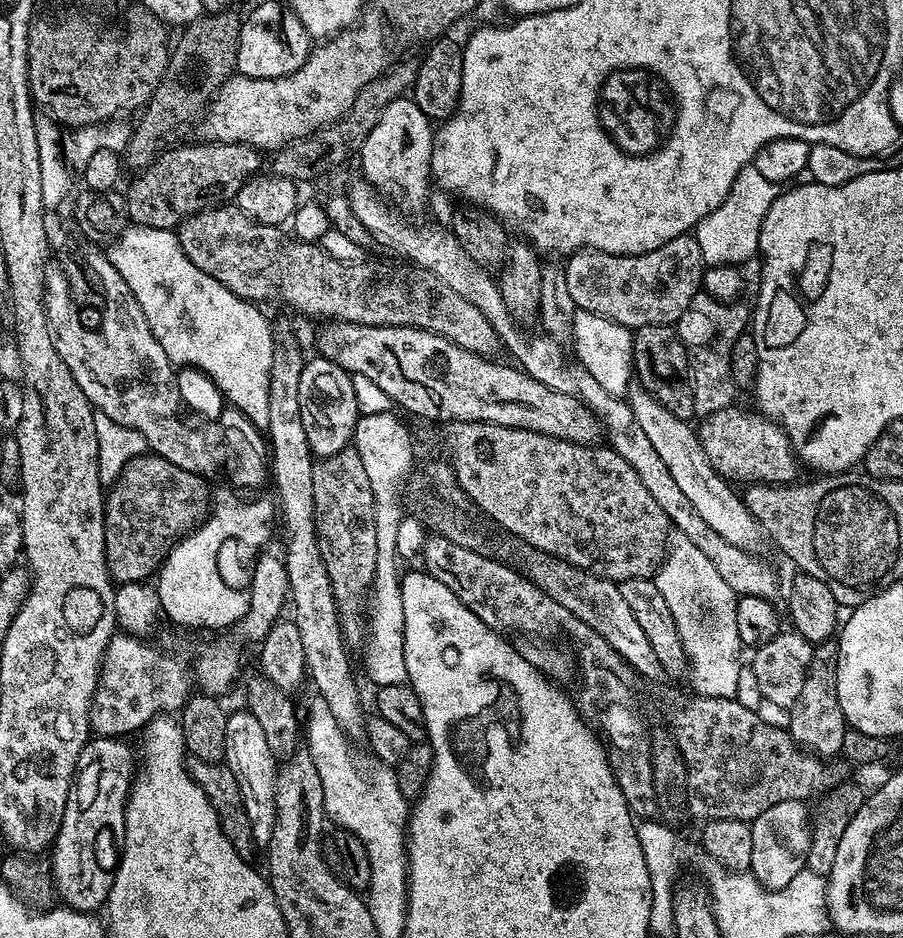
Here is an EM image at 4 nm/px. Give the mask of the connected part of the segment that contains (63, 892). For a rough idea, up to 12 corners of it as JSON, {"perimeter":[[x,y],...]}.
{"perimeter":[[96,738],[50,852],[56,895],[103,909],[116,877],[132,752]]}

